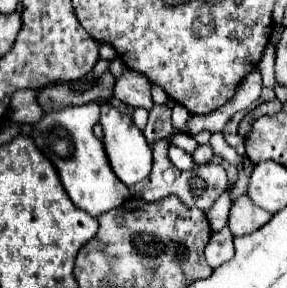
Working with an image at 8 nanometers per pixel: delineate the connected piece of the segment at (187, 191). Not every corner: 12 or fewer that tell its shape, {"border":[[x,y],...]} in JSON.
{"border":[[153,152],[149,180],[129,188],[151,202],[177,194],[207,212],[225,192],[225,168],[177,170]]}

